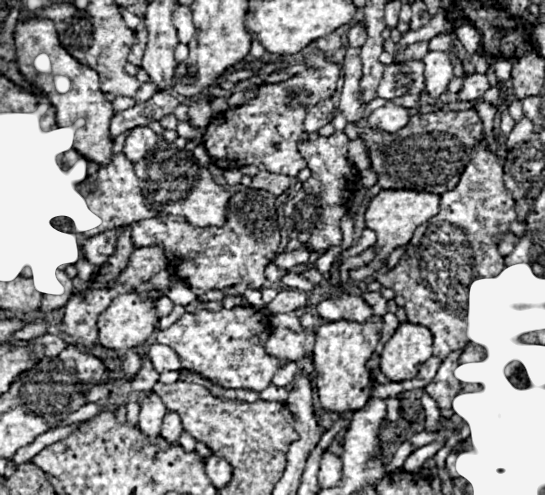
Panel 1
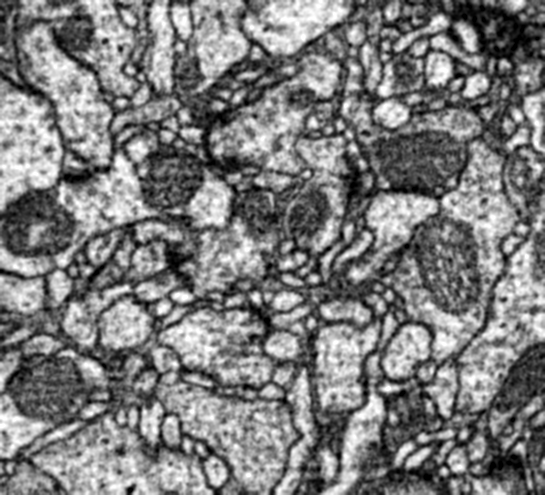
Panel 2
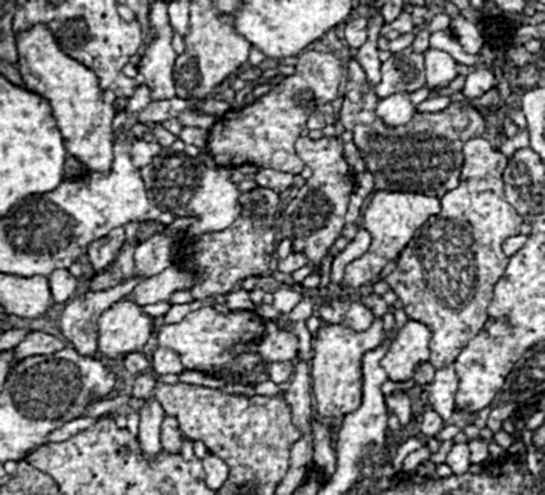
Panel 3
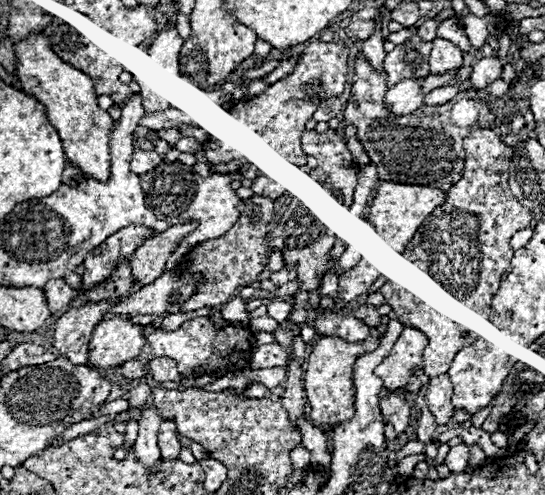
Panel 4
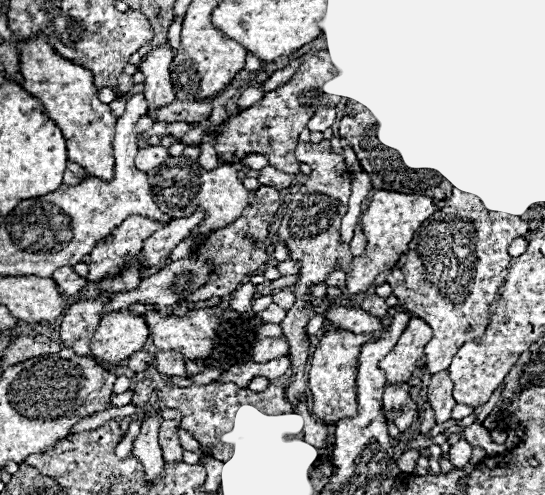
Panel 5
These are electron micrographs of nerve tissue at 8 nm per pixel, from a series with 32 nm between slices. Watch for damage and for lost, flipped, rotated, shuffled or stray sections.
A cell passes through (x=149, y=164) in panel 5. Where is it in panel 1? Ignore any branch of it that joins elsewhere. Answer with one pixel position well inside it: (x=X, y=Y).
(x=141, y=140)

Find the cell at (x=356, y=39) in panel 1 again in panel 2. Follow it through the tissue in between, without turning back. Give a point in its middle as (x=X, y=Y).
(x=356, y=36)

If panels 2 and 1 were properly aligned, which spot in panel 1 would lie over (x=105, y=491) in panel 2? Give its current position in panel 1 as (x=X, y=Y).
(x=105, y=491)

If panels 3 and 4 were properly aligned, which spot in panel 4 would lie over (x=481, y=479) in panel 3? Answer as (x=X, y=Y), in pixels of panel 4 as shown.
(x=479, y=481)

